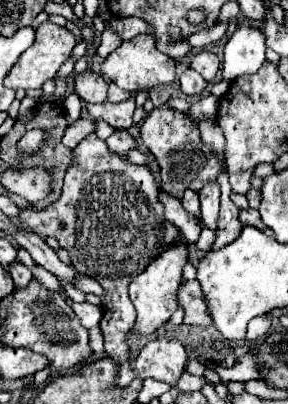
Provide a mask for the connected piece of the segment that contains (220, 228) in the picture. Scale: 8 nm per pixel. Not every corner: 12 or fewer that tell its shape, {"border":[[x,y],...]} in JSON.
{"border":[[227,168],[219,172],[221,214],[211,250],[227,246],[243,226],[239,208],[229,198]]}

